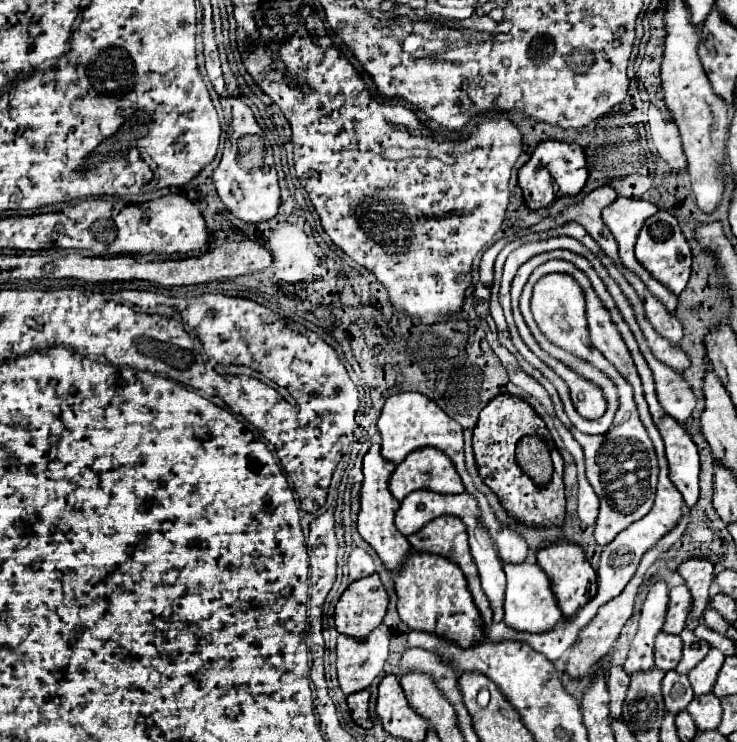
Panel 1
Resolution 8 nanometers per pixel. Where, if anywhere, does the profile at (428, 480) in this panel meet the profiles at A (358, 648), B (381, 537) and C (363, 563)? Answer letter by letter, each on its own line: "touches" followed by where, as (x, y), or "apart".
A: apart
B: touches (389, 488)
C: apart

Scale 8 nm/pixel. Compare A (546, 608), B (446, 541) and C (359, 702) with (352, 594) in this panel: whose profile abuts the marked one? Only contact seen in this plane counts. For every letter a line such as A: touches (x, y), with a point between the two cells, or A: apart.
A: apart
B: apart
C: apart

